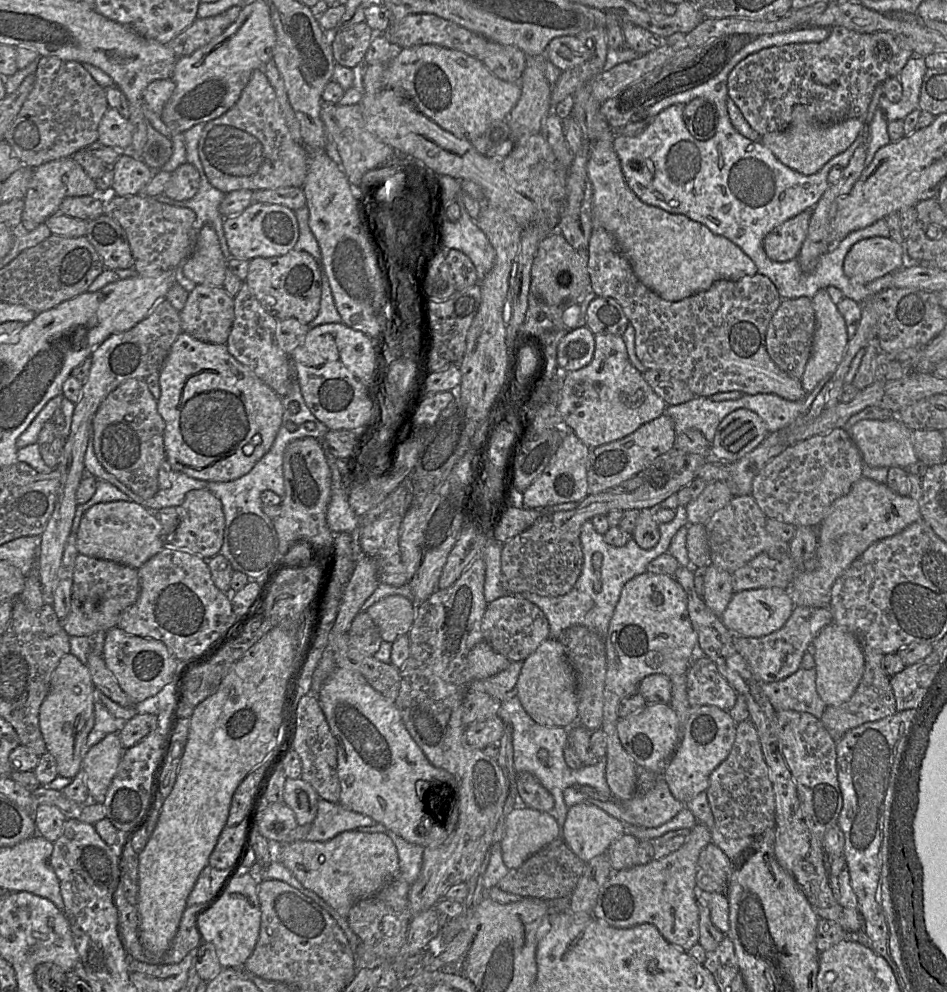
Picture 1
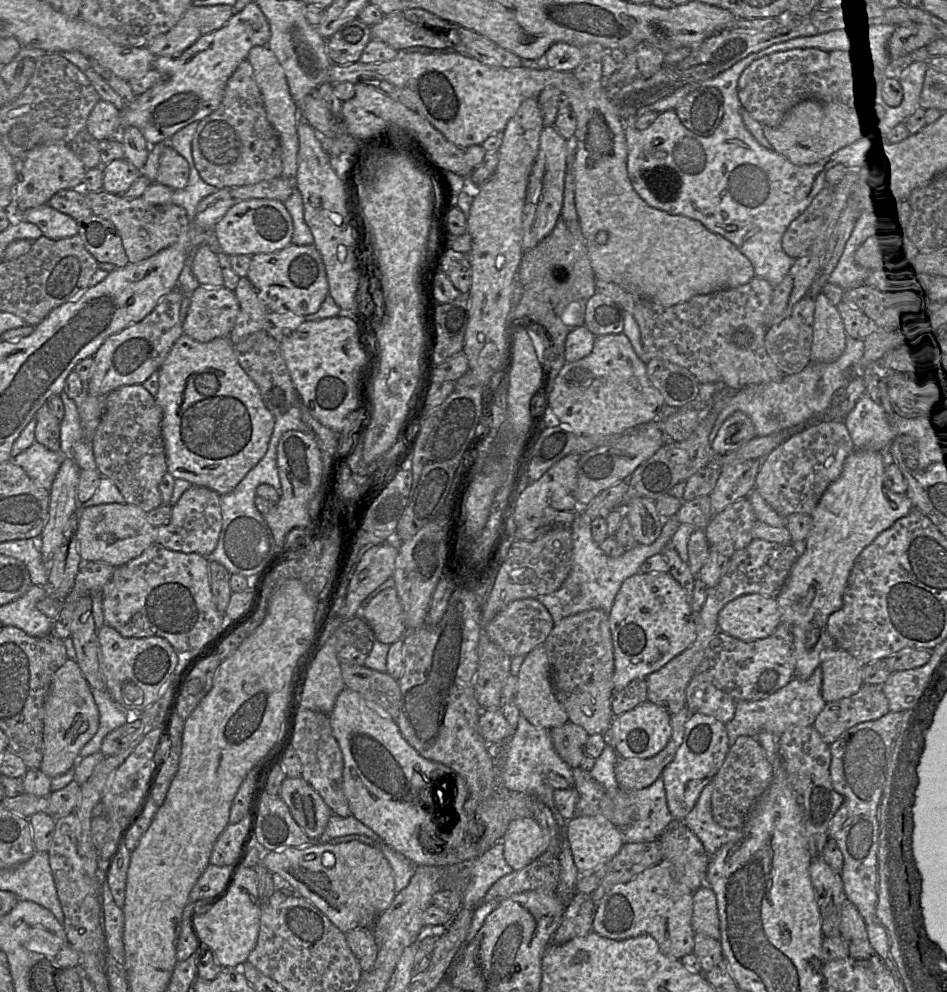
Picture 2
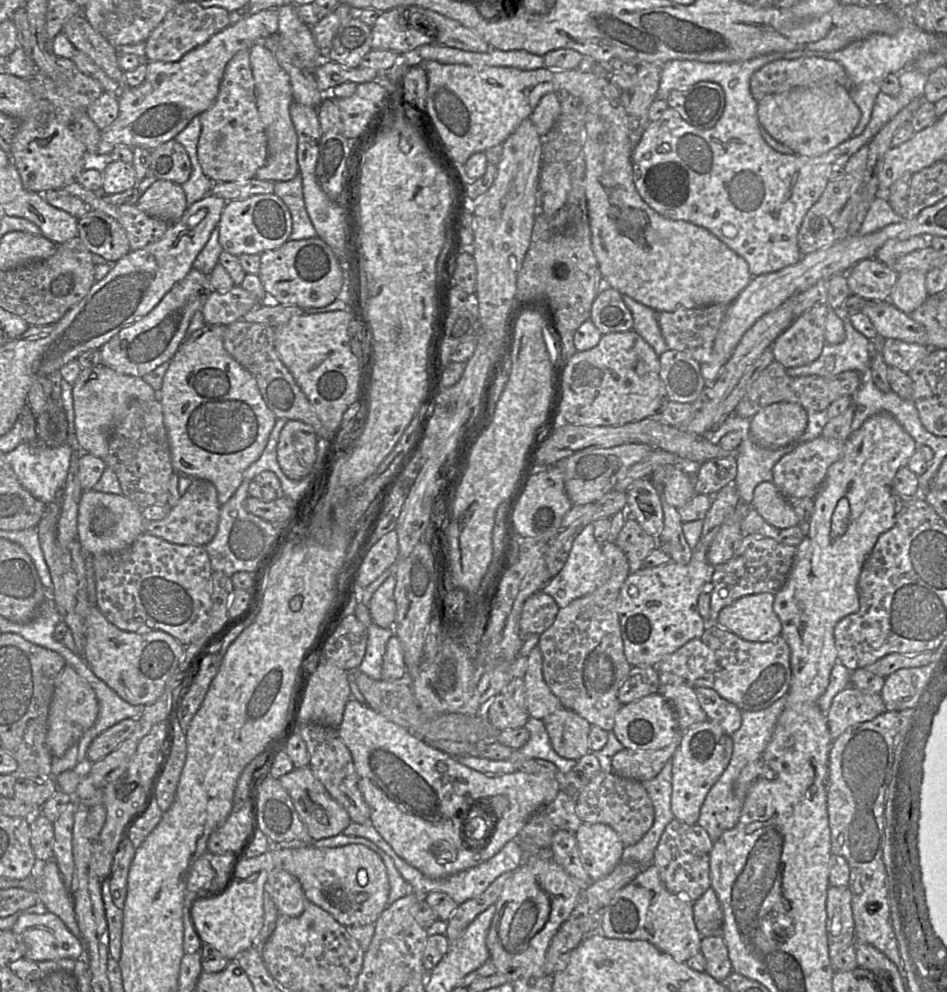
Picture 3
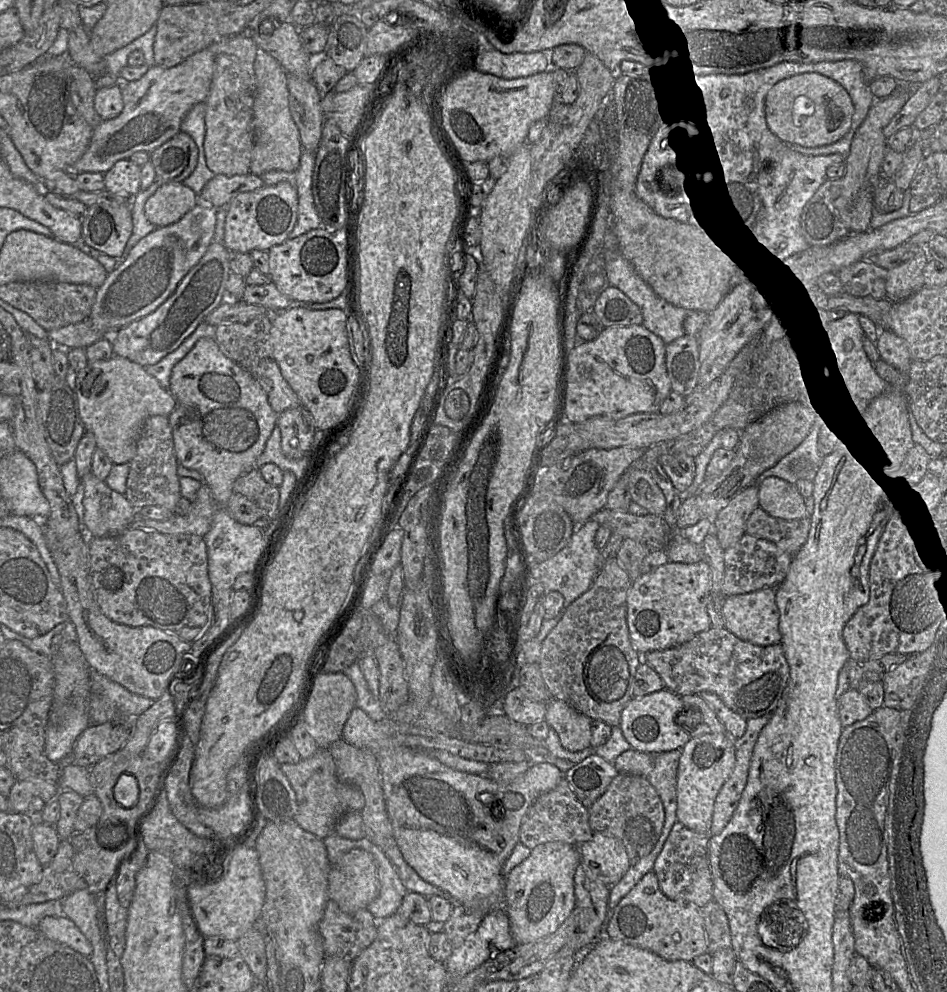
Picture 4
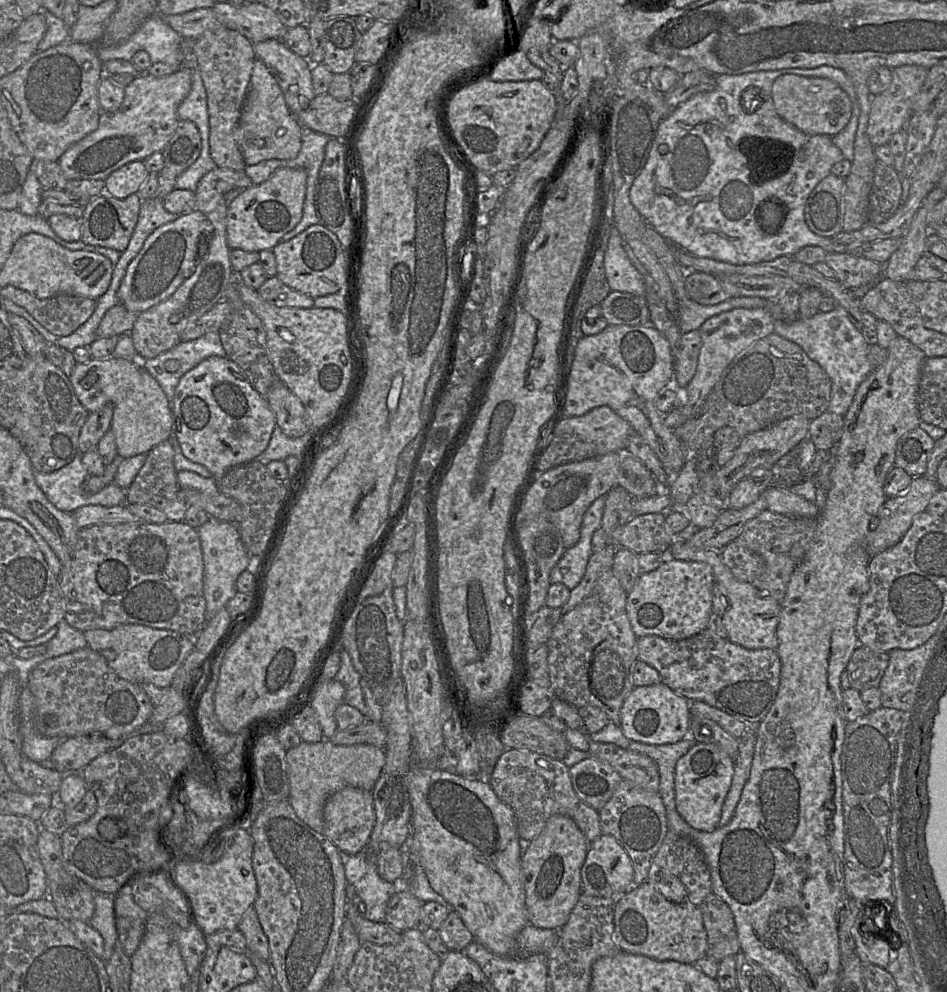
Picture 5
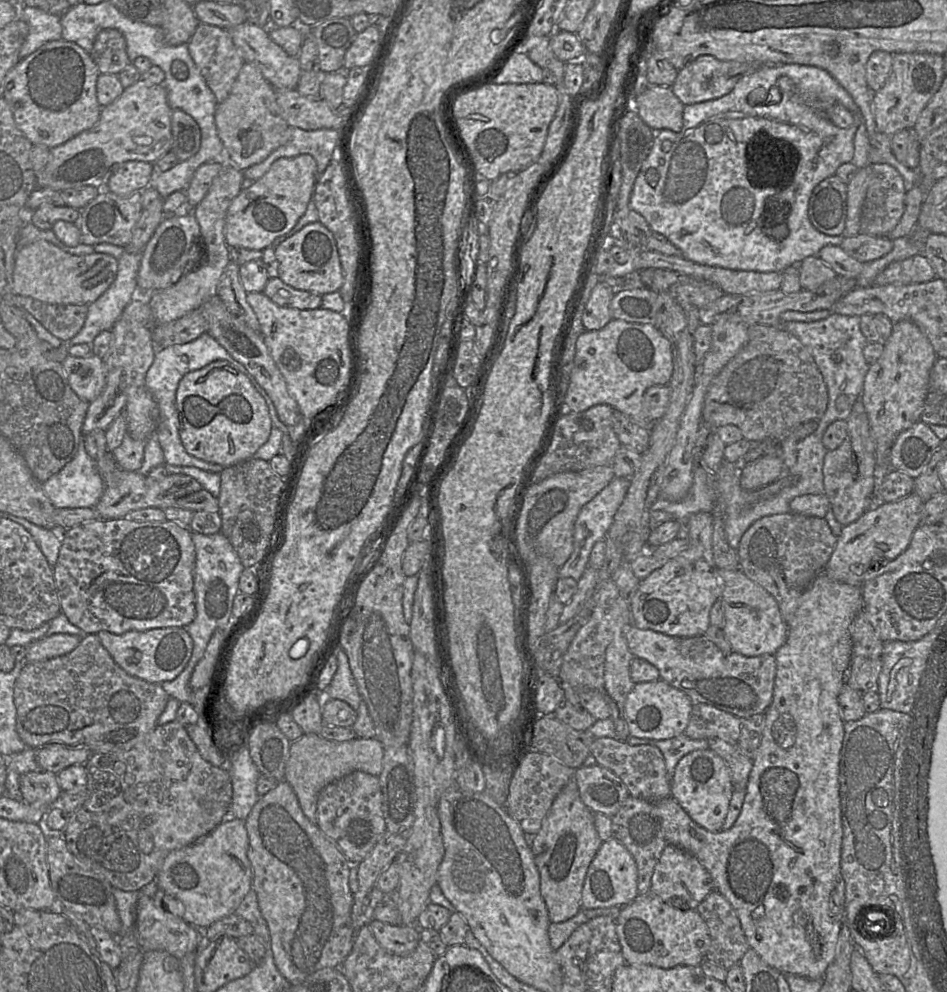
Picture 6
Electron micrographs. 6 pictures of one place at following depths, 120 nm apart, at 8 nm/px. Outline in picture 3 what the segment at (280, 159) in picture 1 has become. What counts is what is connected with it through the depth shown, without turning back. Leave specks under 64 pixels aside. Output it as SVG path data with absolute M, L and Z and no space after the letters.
M250 49L240 50L228 62L215 102L200 115L202 129L197 144L197 157L204 175L213 183L246 181L255 177L257 170L266 162L267 136L256 103L249 51Z

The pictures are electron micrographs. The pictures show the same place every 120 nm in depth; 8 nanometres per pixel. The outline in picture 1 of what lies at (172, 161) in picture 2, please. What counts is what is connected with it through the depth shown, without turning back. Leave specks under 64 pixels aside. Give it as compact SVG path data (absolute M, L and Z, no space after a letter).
M185 162L171 172L162 194L178 201L188 200L196 194L199 183L200 177L197 169Z

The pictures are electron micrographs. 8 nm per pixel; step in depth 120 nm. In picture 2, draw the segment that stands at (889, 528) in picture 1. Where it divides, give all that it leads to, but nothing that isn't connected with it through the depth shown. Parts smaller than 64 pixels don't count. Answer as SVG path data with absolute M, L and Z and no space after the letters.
M856 449L843 466L841 475L823 493L811 513L813 527L806 539L805 551L798 556L784 588L778 595L782 623L792 627L796 658L796 677L808 679L821 664L821 653L825 648L836 646L828 633L829 616L843 605L843 594L854 563L861 552L882 532L907 516L914 508L907 496L894 493L886 484L886 467L894 463L890 449L886 453Z

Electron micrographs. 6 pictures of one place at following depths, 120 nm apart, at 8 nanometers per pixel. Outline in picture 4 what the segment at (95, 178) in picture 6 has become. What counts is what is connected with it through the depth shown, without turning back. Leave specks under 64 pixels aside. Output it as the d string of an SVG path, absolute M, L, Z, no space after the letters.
M212 43L174 67L153 65L140 79L121 82L123 111L116 118L99 123L94 129L89 147L72 165L70 173L74 177L83 172L105 174L117 161L129 159L139 151L151 153L175 136L191 108L206 101L218 52L219 45Z

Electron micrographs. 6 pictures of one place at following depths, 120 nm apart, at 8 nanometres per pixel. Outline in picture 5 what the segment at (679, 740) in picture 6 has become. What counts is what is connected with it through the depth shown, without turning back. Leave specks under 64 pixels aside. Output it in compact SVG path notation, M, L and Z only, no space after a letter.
M690 728L684 739L673 744L653 745L631 741L629 750L644 754L653 759L660 775L659 795L666 810L676 809L675 776L678 760L696 743Z

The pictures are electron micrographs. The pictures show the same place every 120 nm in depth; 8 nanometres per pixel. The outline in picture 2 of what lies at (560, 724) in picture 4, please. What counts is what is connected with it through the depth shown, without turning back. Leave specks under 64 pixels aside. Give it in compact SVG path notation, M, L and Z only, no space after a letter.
M567 721L550 729L552 742L558 754L571 768L580 766L586 756L588 732L582 726Z

